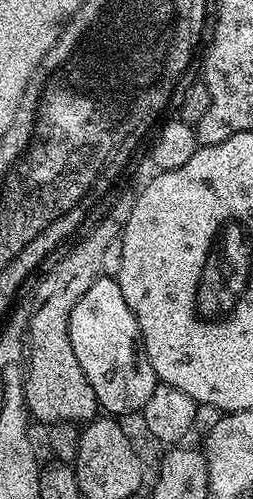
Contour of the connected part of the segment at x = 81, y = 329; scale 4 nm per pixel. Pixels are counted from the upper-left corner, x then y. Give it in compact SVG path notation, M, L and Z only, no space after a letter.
M98 276L91 290L75 302L69 319L69 337L71 350L75 350L83 374L87 374L91 390L95 390L98 405L104 411L106 408L109 411L106 413L113 418L140 413L159 381L145 353L139 322L131 306L127 306L127 298L123 298L120 283L114 277Z

